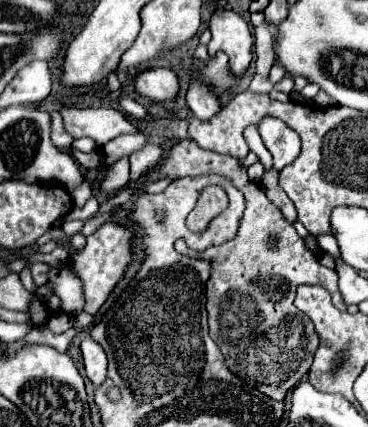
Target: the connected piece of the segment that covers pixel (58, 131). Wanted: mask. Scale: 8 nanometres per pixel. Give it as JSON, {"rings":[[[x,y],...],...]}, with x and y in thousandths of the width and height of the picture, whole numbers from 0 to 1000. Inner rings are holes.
{"rings":[[[141,262],[139,267],[139,328],[158,347],[182,347],[193,342],[201,326],[177,307],[171,279],[160,262]]]}

